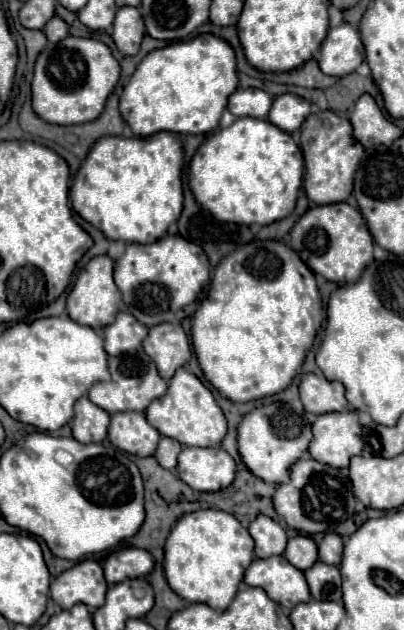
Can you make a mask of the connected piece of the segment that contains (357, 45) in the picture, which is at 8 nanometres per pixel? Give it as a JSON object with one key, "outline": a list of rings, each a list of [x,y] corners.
{"outline":[[[342,24],[328,30],[320,48],[320,70],[328,76],[346,76],[354,72],[364,60],[364,44],[358,30]]]}

